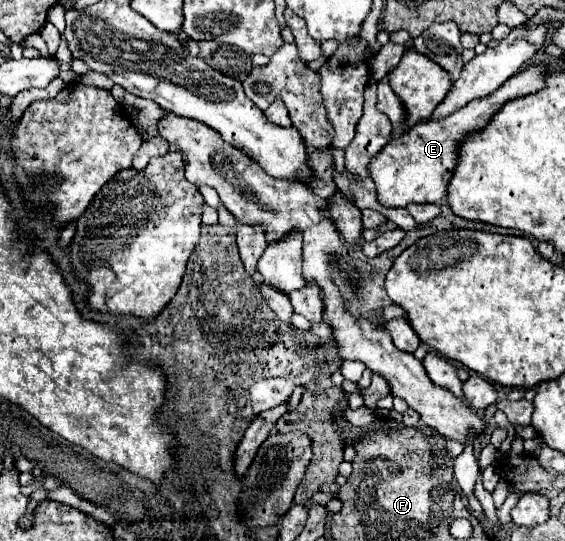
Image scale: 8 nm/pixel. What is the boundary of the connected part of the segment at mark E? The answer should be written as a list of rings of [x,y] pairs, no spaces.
[[[528,66],[526,70],[512,76],[512,80],[504,82],[492,96],[472,100],[458,112],[444,116],[440,120],[426,120],[406,132],[394,134],[394,138],[368,164],[370,178],[376,184],[378,202],[386,208],[406,208],[408,204],[426,204],[426,202],[442,204],[448,190],[448,180],[458,160],[460,140],[466,134],[484,128],[504,102],[542,90],[544,78],[546,78],[544,66]]]

